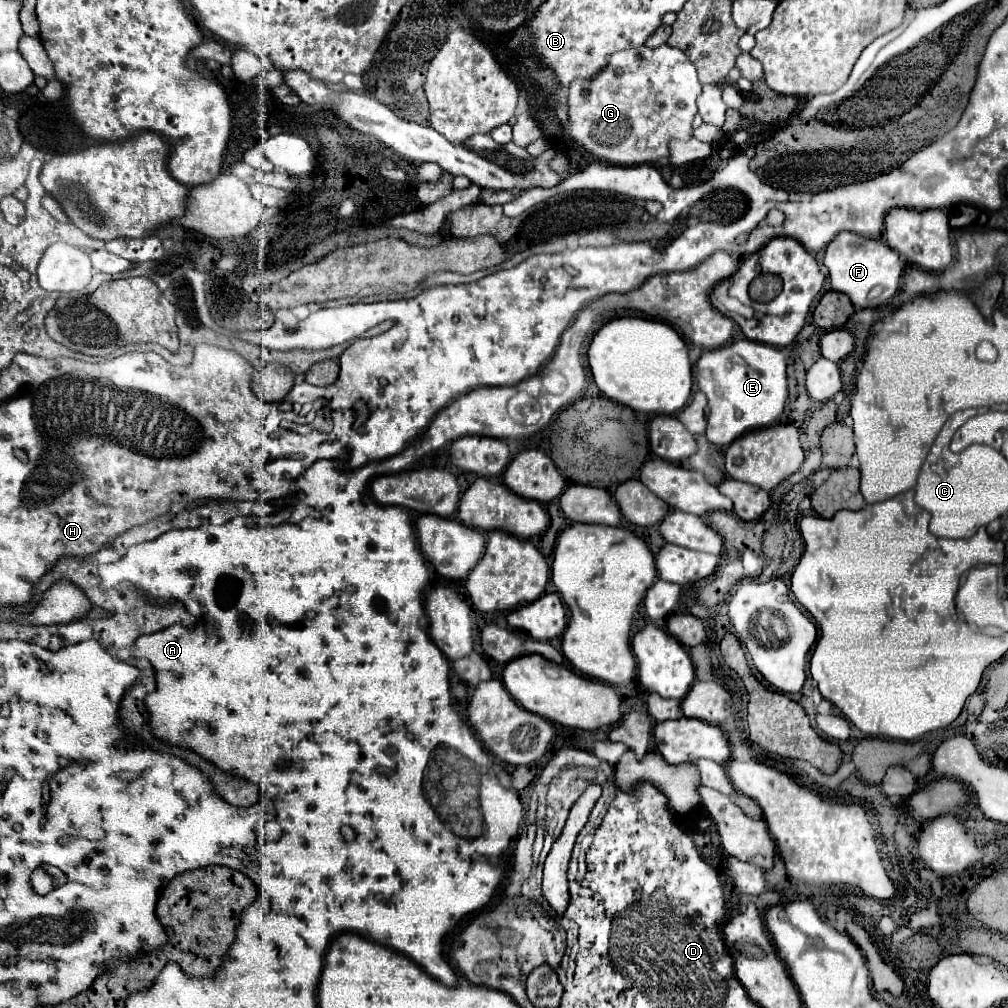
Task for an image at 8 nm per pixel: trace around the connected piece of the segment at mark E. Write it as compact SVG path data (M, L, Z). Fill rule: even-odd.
M737 340L725 348L703 352L695 364L695 380L707 396L707 440L717 446L729 446L747 430L775 424L787 402L785 368L787 360L779 348L751 340Z

